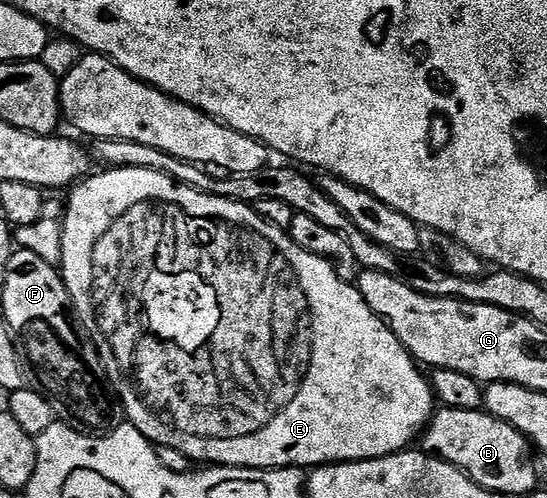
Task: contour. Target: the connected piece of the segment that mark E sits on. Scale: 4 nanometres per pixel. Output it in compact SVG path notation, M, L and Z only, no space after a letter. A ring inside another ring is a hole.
M110 167L101 171L105 172L98 176L90 175L68 193L63 262L59 271L65 279L69 297L73 299L74 309L89 308L93 300L101 307L101 328L110 340L109 348L118 366L137 383L141 391L140 396L137 390L127 390L127 398L121 398L126 421L139 430L139 434L143 434L150 444L177 450L197 466L295 468L305 464L339 464L346 460L378 460L392 452L406 451L412 445L409 443L424 433L435 411L435 393L430 377L420 372L422 369L399 342L399 338L395 338L393 331L374 314L371 306L367 306L356 284L343 282L343 278L335 274L331 262L319 258L319 254L307 254L303 246L295 246L286 229L267 222L254 205L244 204L242 200L200 192L168 176L166 172L150 168ZM96 248L97 253L93 256ZM93 272L97 275L97 289L94 292Z

